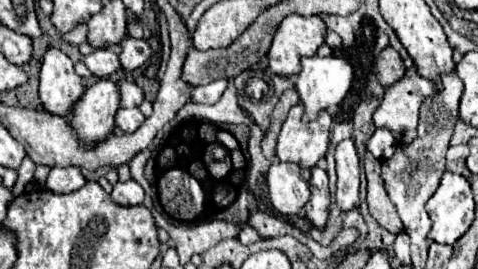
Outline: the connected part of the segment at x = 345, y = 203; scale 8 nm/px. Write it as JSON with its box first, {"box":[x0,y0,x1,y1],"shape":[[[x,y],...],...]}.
{"box":[335,139,359,211],"shape":[[[345,139],[337,145],[337,193],[335,203],[339,211],[349,211],[359,205],[359,155],[353,139]]]}

